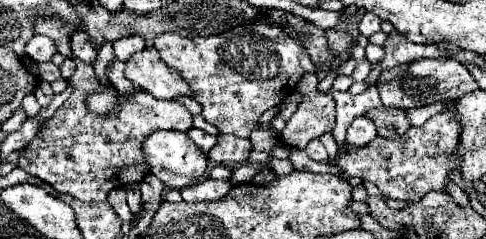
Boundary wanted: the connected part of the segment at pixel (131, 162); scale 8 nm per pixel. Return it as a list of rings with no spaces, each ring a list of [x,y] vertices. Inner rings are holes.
[[[38,16],[34,23],[34,31],[36,34],[50,36],[58,52],[76,62],[76,72],[70,78],[70,82],[74,84],[74,92],[70,94],[70,98],[40,128],[34,140],[30,140],[24,148],[18,150],[20,156],[18,168],[22,168],[24,172],[48,182],[58,192],[70,194],[82,202],[102,202],[106,200],[110,190],[140,182],[150,172],[140,150],[142,140],[150,132],[156,130],[186,132],[192,128],[192,114],[186,110],[186,106],[174,100],[156,100],[148,92],[136,92],[130,98],[120,96],[120,106],[108,116],[92,114],[86,108],[84,98],[86,94],[98,92],[104,86],[94,76],[92,66],[74,58],[68,46],[68,38],[74,32],[82,31],[82,28],[76,24],[62,22],[60,18]]]

